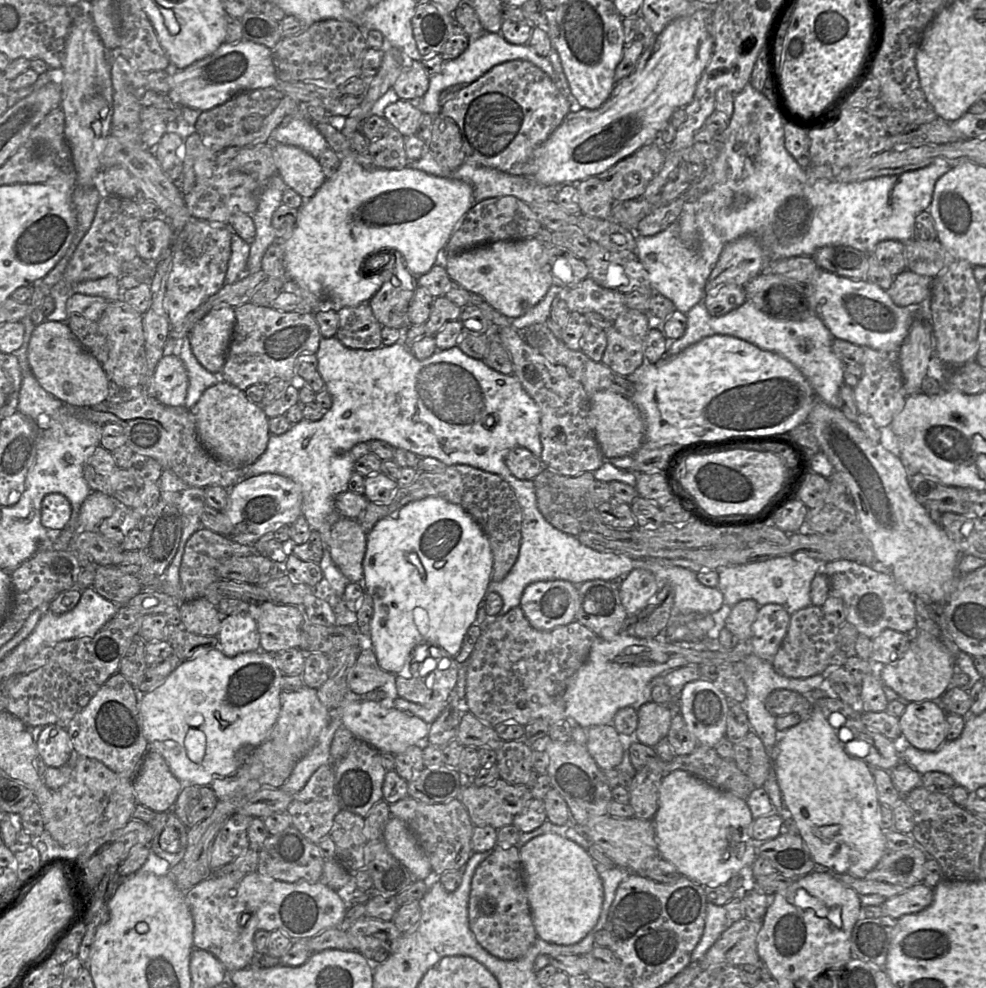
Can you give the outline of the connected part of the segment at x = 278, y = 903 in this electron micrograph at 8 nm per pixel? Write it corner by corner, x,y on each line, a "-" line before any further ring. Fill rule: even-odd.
257,870
249,874
233,874
223,878
210,876
184,895
194,921
194,948
213,954
229,972
244,969
250,965
256,953
254,945
256,931
279,930
291,940
307,940
320,932
339,927
347,912
337,892
321,881
288,883
263,876

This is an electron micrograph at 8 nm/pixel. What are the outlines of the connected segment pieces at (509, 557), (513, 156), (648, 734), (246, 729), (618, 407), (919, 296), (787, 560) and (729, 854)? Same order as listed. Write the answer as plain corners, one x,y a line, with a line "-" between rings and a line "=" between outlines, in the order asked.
462,464
447,466
441,473
418,472
410,484
398,487
387,502
369,502
356,520
368,534
379,520
393,514
410,502
427,497
439,497
462,507
479,524
489,540
492,551
491,580
494,582
503,580
519,554
522,511
511,486
496,474
=
524,60
494,66
459,90
440,110
440,114
451,118
459,127
466,163
524,177
533,177
535,151
569,112
569,101
552,79
=
650,701
637,710
637,716
634,741
653,748
666,738
671,724
671,712
666,705
=
212,648
202,654
182,661
174,671
153,690
139,694
139,712
142,720
143,734
148,743
148,749
159,752
167,762
173,775
184,785
210,786
217,777
230,777
239,767
238,752
243,747
257,747
270,734
281,709
280,694
283,673
278,668
273,654
264,651
252,651
238,654
234,657
224,655
219,648
=
598,391
589,398
588,424
605,459
634,455
645,442
643,417
630,397
=
906,269
894,278
887,293
897,306
919,305
929,299
932,279
=
793,554
772,558
763,562
748,562
738,566
722,568
717,589
723,594
724,603
732,607
743,600
754,600
759,606
779,604
789,615
811,604
810,587
824,564
804,554
=
674,770
662,778
658,809
652,819
658,854
672,863
682,876
709,887
727,885
744,867
752,866
756,858
756,843
751,837
750,828
753,820
745,800
683,770

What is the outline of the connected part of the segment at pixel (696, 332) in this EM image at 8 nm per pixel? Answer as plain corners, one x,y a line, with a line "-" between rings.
748,300
720,317
711,316
704,302
700,302
692,307
686,316
687,327
684,335
669,342
664,358
674,357
687,347
709,336
736,337
790,361
809,381
818,399
831,407
841,409
839,391
844,384
845,364
833,353
834,337
818,316
811,316
802,321
779,321
768,317

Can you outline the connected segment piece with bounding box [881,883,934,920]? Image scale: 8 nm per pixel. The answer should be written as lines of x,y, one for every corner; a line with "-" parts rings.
919,883
894,897
886,899
881,907
884,915
898,920
904,915
918,913
926,909
931,905
933,897
933,888

